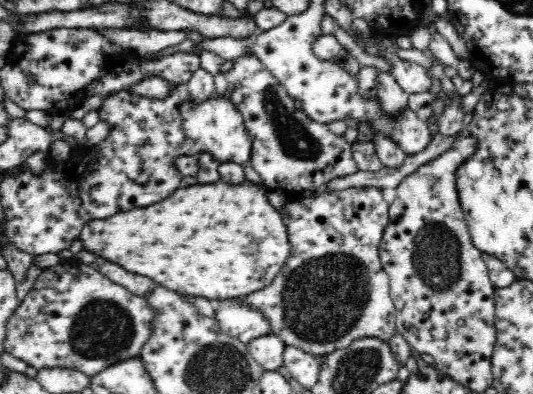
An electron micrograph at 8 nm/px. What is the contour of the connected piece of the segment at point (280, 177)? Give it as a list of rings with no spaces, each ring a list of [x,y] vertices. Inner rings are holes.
[[[254,54],[238,55],[225,78],[228,82],[225,97],[243,115],[246,132],[252,140],[249,163],[259,173],[264,187],[295,199],[305,194],[326,193],[324,187],[334,177],[360,171],[351,144],[332,133],[326,124],[310,119],[303,109],[295,108],[295,100]]]

